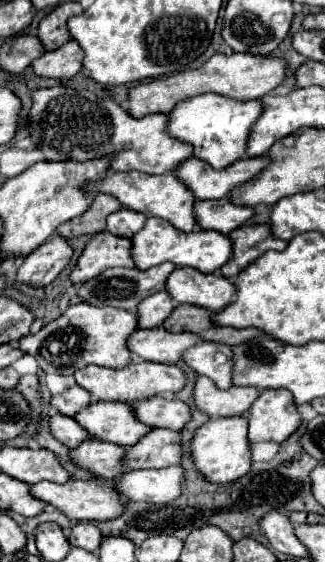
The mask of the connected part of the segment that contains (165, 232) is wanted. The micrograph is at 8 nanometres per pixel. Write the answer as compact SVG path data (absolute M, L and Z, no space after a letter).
M155 216L147 218L145 226L131 238L131 242L133 242L133 248L131 248L133 262L141 270L157 266L161 262L173 262L177 266L197 268L199 272L215 272L231 256L231 242L227 240L227 236L213 232L213 230L181 232L181 230L173 228L169 222L157 220Z

